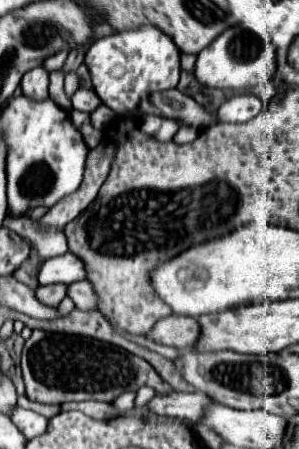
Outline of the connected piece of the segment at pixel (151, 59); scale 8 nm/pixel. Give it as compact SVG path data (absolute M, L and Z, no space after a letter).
M142 26L136 30L124 30L106 38L98 38L88 48L84 62L92 76L92 86L102 102L124 116L134 112L138 102L150 92L176 88L180 78L180 50L154 26Z

